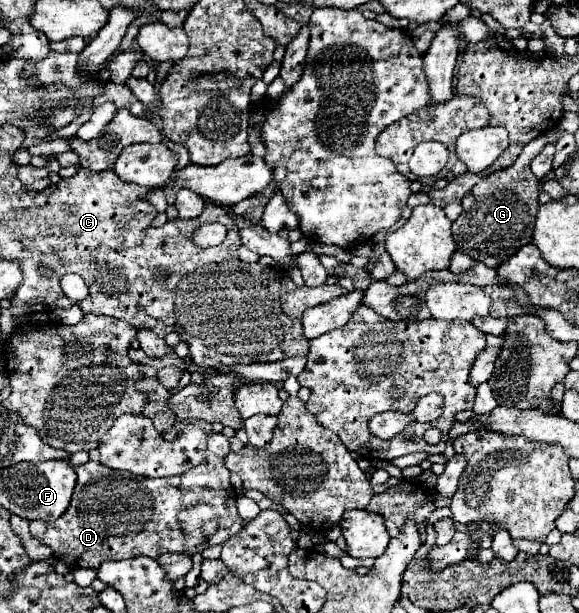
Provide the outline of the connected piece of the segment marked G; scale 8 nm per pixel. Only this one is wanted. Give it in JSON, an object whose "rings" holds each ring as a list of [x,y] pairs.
{"rings":[[[542,134],[534,138],[528,146],[524,146],[512,166],[492,172],[462,198],[462,214],[452,224],[456,250],[466,252],[466,256],[476,262],[484,262],[488,268],[498,268],[498,264],[504,264],[514,252],[518,252],[518,248],[530,244],[540,194],[540,182],[532,174],[530,162],[548,142],[556,142],[556,136]]]}

